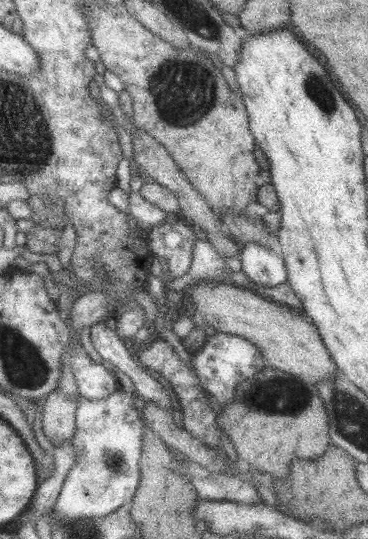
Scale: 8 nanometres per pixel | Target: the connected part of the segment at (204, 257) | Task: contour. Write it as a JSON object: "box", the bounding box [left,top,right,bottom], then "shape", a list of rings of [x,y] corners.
{"box":[167,237,231,292],"shape":[[[199,237],[194,241],[193,260],[188,274],[171,280],[167,289],[178,292],[184,286],[192,286],[199,280],[229,282],[231,272],[214,246],[205,238]]]}

